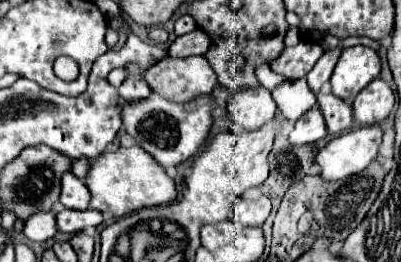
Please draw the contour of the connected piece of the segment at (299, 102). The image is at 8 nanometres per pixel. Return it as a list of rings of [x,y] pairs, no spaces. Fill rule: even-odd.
[[[289,79],[273,89],[273,99],[279,113],[289,121],[297,121],[315,105],[315,95],[309,91],[305,79]]]

